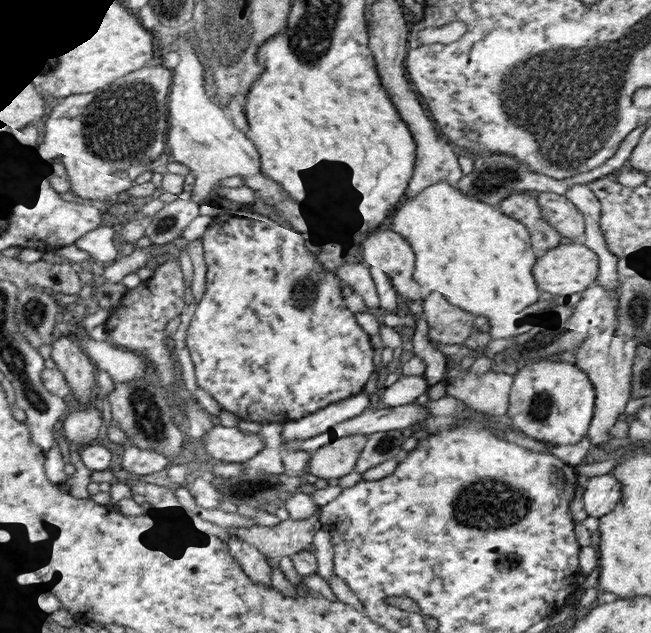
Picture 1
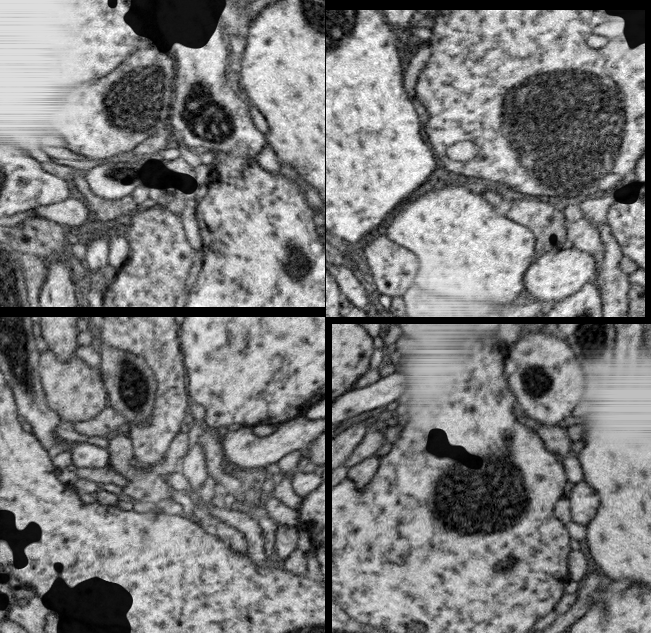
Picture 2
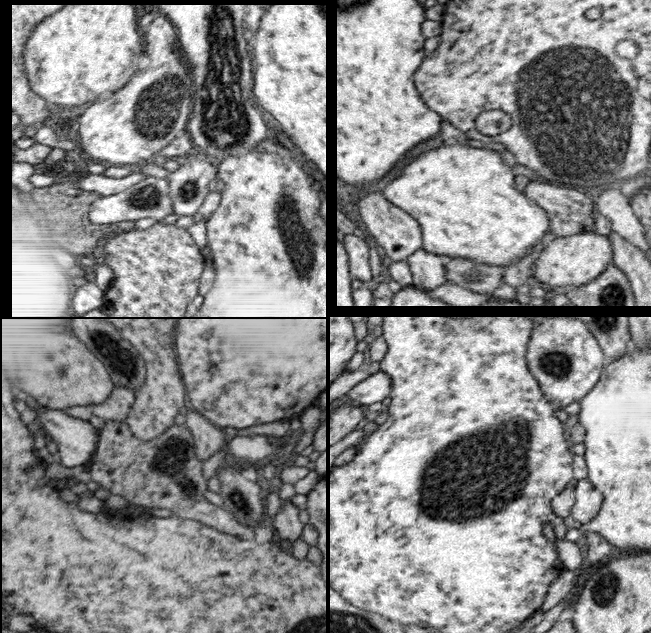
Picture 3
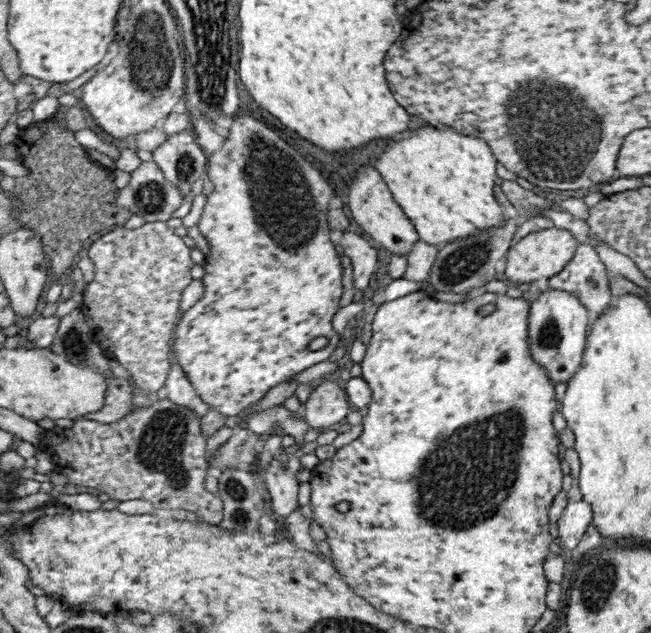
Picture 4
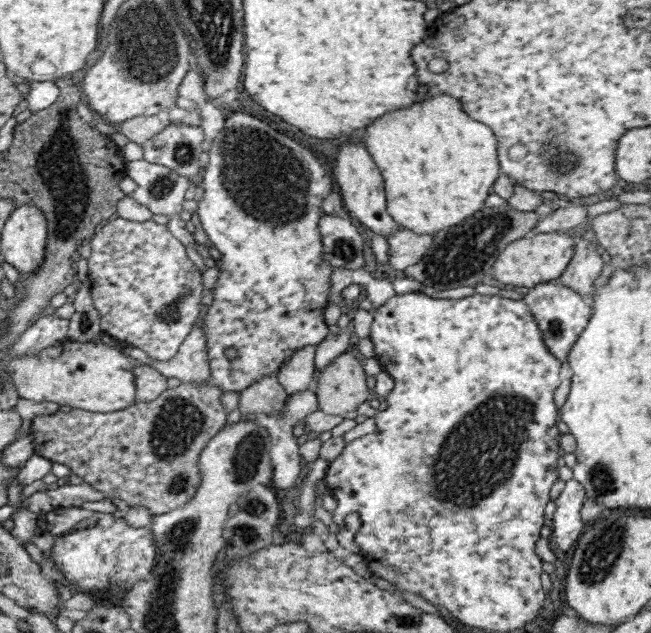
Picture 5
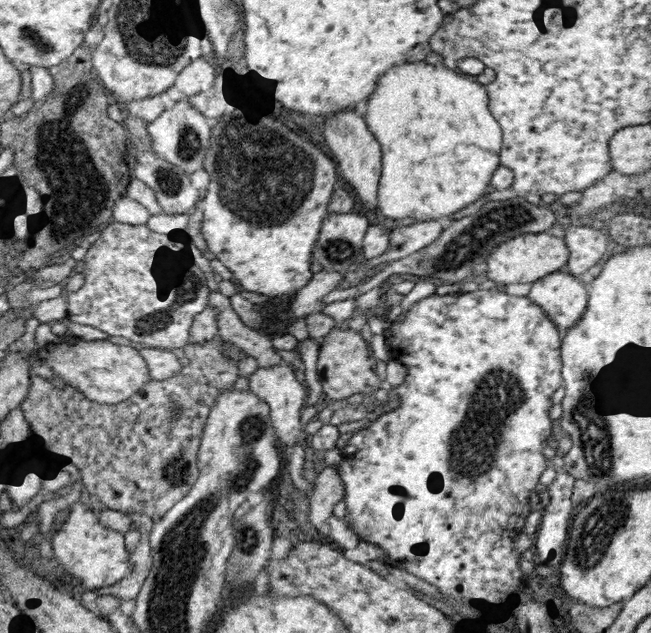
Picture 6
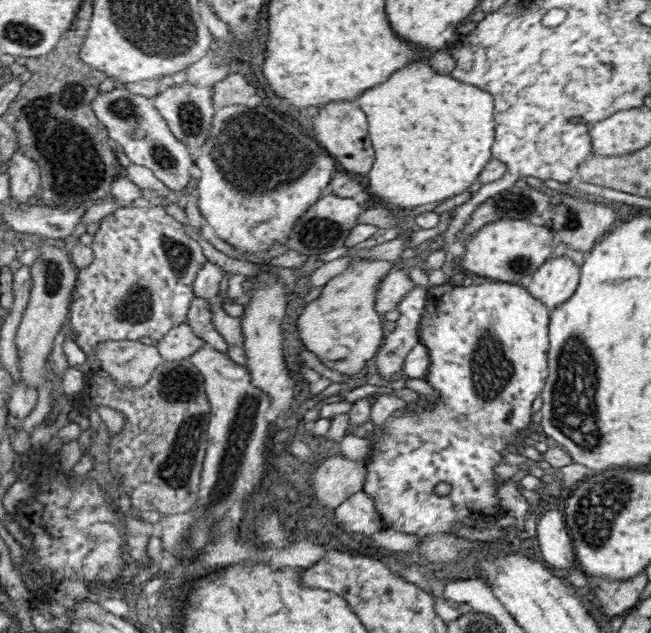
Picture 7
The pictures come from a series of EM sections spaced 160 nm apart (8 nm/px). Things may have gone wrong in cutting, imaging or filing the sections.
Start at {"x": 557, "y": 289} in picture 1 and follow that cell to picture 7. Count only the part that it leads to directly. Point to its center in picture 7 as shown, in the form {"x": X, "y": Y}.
{"x": 507, "y": 249}

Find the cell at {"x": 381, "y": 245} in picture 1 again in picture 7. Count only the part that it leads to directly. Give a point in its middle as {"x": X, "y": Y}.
{"x": 339, "y": 126}

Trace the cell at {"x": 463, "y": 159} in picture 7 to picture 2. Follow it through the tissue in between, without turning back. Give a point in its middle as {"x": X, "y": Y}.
{"x": 466, "y": 253}

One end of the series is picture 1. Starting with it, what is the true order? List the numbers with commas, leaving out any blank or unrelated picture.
1, 2, 3, 4, 5, 6, 7

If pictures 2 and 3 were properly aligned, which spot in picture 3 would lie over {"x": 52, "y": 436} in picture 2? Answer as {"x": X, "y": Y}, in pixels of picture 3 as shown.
{"x": 48, "y": 424}

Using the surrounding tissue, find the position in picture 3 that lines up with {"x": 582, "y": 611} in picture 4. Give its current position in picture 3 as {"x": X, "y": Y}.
{"x": 591, "y": 593}

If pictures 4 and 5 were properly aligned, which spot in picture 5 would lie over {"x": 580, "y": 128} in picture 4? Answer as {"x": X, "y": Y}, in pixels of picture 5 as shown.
{"x": 584, "y": 131}

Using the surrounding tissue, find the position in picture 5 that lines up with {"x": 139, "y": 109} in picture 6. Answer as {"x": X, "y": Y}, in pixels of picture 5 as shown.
{"x": 139, "y": 111}

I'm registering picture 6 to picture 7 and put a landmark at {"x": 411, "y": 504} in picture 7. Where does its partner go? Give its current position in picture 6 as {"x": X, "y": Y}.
{"x": 411, "y": 516}

